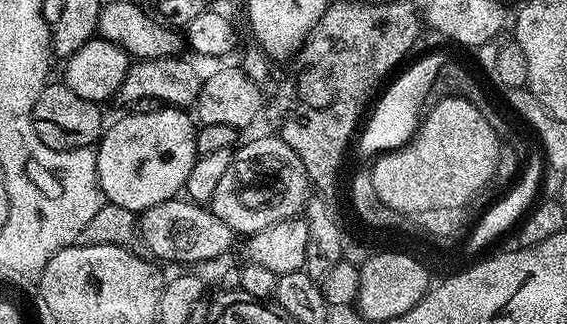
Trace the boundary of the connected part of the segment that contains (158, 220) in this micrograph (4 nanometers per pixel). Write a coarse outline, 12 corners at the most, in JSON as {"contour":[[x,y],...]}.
{"contour":[[171,198],[137,229],[163,260],[223,255],[235,233],[208,207]]}

